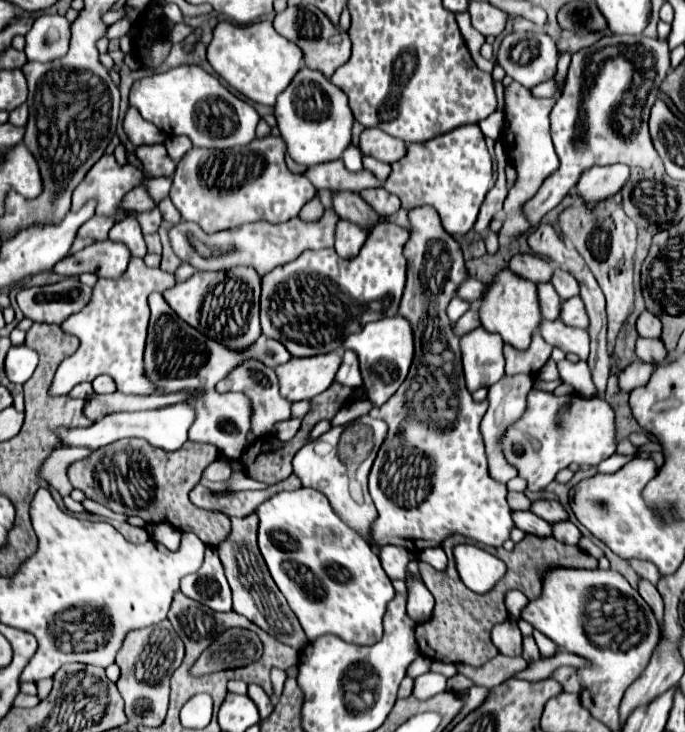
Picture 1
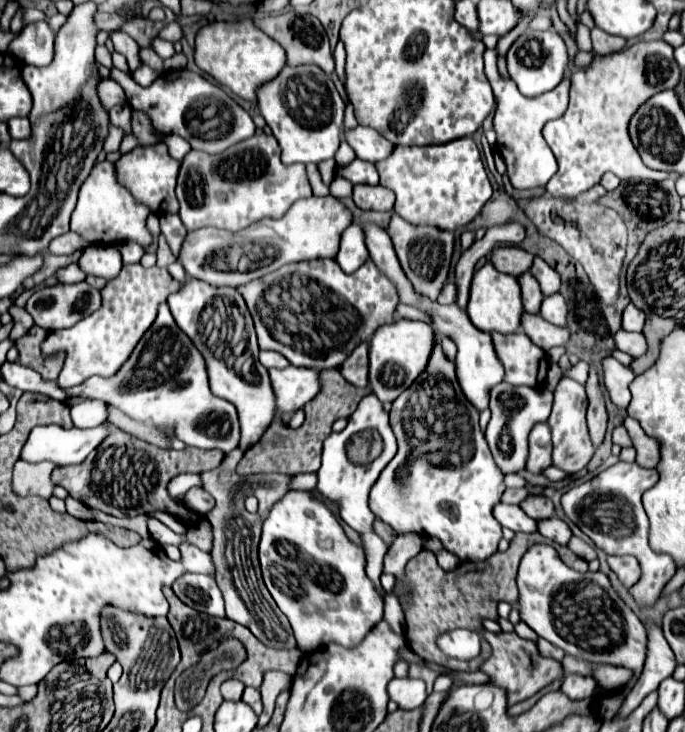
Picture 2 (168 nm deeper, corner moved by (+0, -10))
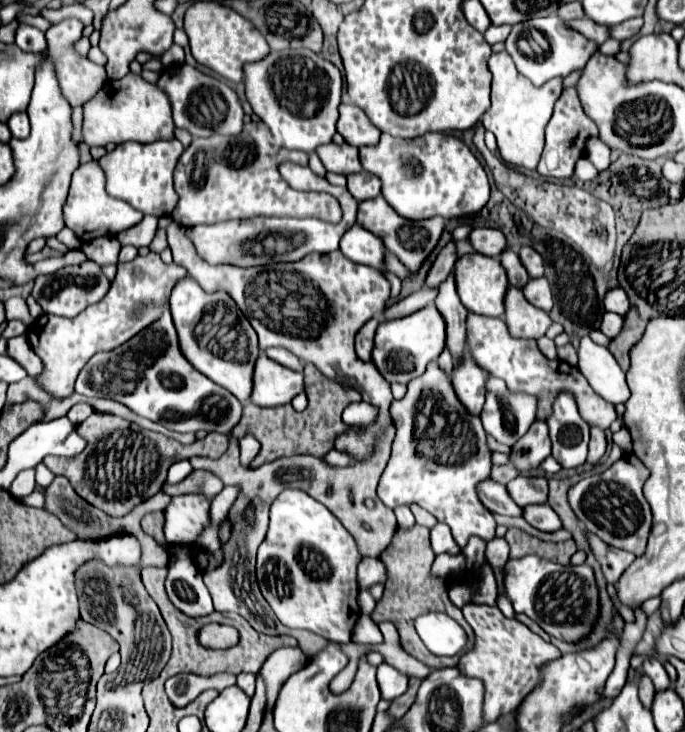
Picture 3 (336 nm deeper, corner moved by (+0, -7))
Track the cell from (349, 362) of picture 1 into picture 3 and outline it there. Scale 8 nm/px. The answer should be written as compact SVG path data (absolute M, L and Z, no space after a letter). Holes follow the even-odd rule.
M375 314L369 322L365 322L365 326L357 332L355 336L355 350L357 350L357 356L361 360L371 360L371 350L373 350L373 338L375 338L375 330L381 322L381 316Z

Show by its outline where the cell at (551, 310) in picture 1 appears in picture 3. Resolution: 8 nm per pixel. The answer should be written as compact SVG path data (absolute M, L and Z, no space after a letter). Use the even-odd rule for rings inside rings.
M505 248L505 250L501 252L499 260L501 260L501 266L503 266L505 272L507 272L509 284L511 284L511 286L517 286L517 288L523 288L523 286L527 284L527 280L529 280L529 274L525 272L525 268L523 268L517 252Z

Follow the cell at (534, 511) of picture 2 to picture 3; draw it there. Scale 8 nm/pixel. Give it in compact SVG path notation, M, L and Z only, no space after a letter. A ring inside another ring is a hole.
M517 476L507 482L507 492L521 508L527 504L543 504L547 502L547 478L543 476Z

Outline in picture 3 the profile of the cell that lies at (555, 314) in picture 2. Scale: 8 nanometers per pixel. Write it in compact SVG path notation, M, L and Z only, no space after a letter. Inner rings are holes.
M541 276L541 278L531 278L531 280L525 284L523 294L525 294L525 298L527 298L533 306L537 306L537 308L541 308L541 310L545 310L545 312L549 312L551 306L553 306L551 288L549 288L549 282L547 282L543 276Z

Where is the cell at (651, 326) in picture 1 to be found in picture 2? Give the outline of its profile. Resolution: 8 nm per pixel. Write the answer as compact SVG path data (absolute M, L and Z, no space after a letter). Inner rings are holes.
M633 303L627 305L627 309L623 311L623 329L643 333L643 327L645 327L645 313L637 309Z

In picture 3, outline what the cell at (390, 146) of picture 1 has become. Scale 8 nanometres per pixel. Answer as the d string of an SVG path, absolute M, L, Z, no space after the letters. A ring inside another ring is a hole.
M341 102L339 104L339 120L337 120L337 132L349 142L351 146L369 146L377 144L381 132L367 120L365 112L351 104Z

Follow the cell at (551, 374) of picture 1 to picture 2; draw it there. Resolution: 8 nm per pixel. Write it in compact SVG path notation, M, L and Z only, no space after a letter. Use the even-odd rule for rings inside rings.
M563 377L559 381L553 394L553 407L549 421L547 421L551 431L553 431L553 465L563 469L565 473L573 475L573 473L579 473L595 453L595 447L589 439L587 421L585 421L587 395L585 395L585 387L573 379L569 379L569 377Z

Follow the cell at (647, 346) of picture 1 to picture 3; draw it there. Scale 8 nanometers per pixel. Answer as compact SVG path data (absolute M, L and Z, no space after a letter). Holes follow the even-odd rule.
M605 312L603 318L601 318L601 332L607 338L615 336L617 332L621 332L621 316L619 314L613 314L613 312Z

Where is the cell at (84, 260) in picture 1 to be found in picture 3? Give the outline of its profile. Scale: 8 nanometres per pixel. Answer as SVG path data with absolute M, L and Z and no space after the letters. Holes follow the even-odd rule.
M103 236L103 238L97 238L97 240L91 240L91 242L85 242L81 246L81 252L95 260L97 264L105 266L105 264L117 264L117 256L119 256L119 248L121 244L117 242L115 236Z

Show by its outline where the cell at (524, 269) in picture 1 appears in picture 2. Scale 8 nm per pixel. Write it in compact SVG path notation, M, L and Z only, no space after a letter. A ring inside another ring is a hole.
M501 247L501 249L493 251L491 261L501 273L521 277L523 273L531 271L533 255L523 251L523 249L519 249L519 247Z

